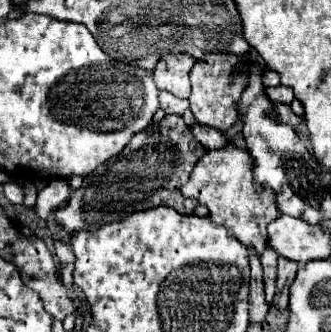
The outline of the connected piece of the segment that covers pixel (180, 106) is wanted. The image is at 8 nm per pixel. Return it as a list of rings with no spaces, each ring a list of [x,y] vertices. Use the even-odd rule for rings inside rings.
[[[160,92],[158,94],[158,98],[160,98],[160,108],[166,112],[166,114],[184,114],[186,112],[186,108],[188,108],[188,102],[186,100],[182,100],[182,98],[176,98],[174,94],[170,94],[170,92]]]

